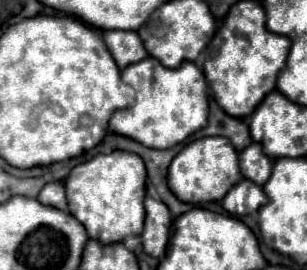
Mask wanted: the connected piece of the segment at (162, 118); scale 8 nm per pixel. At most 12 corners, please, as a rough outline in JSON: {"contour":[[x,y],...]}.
{"contour":[[193,62],[129,64],[135,104],[108,130],[171,148],[207,124]]}

